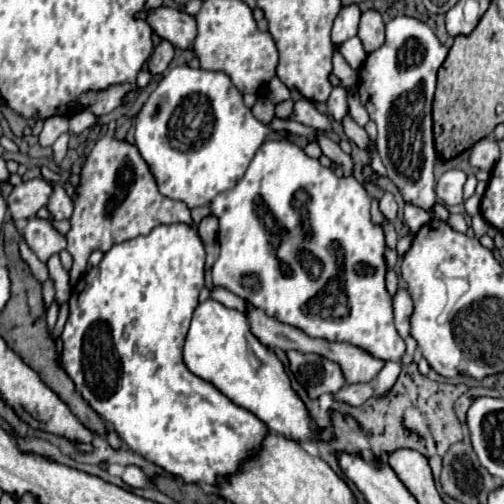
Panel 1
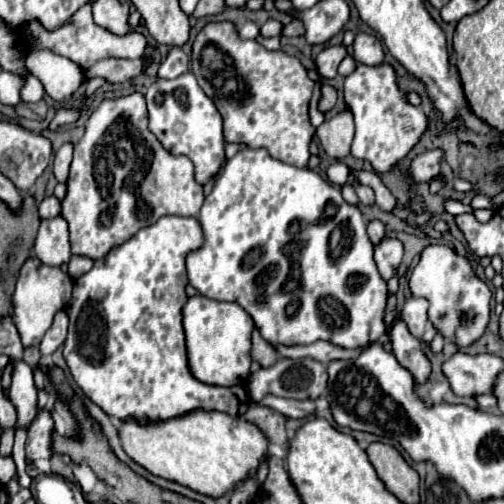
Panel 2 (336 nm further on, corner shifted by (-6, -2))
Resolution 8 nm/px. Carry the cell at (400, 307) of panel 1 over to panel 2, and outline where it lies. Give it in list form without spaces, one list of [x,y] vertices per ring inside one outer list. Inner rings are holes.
[[[410,297],[406,299],[402,311],[400,311],[400,317],[406,321],[410,333],[414,337],[422,337],[424,331],[426,331],[426,323],[428,323],[428,317],[426,317],[426,309],[428,309],[428,303],[426,299],[416,299],[416,297]]]

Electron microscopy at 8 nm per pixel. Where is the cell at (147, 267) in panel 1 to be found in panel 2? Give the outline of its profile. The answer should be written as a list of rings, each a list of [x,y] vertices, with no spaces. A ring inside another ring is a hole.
[[[162,217],[158,223],[140,229],[104,259],[94,261],[94,267],[74,283],[72,299],[66,305],[70,327],[64,341],[64,359],[78,387],[106,415],[120,421],[150,425],[184,417],[196,409],[222,411],[234,417],[242,417],[248,411],[252,399],[244,387],[206,385],[192,375],[188,365],[182,327],[182,309],[188,301],[186,257],[202,245],[204,233],[196,217]]]

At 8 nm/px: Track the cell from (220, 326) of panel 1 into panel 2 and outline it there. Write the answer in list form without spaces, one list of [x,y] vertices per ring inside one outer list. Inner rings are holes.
[[[204,295],[190,297],[184,305],[184,333],[188,363],[194,377],[208,385],[246,385],[250,379],[252,361],[252,317],[238,305],[226,301],[214,301]]]

